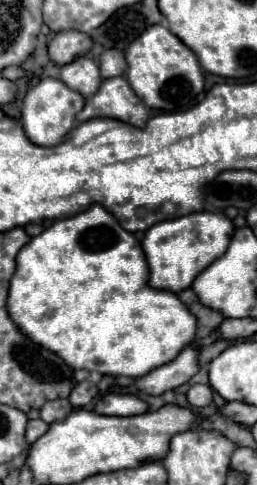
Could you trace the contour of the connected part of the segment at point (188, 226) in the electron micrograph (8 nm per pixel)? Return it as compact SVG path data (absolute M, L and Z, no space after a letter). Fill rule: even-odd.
M192 212L154 224L142 240L142 248L150 266L150 286L172 292L190 288L194 278L226 252L232 234L234 224L222 212Z

